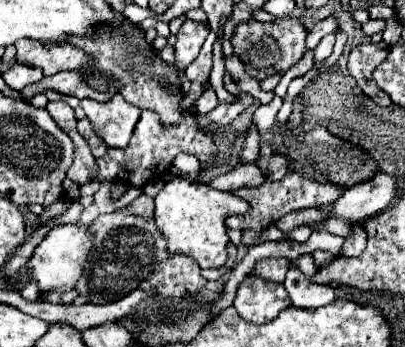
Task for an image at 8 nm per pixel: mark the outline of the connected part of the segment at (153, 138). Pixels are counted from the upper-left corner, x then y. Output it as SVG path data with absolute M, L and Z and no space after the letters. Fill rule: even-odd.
M142 111L138 127L134 129L134 135L132 135L130 143L126 147L122 147L122 149L108 149L106 157L98 159L98 179L82 185L80 187L80 195L94 195L98 191L102 179L142 185L150 177L166 173L178 153L190 153L200 163L206 163L206 161L214 161L216 159L214 157L216 145L212 143L210 135L200 131L198 123L190 115L186 115L186 119L182 119L182 123L174 123L174 127L164 127L154 111Z

